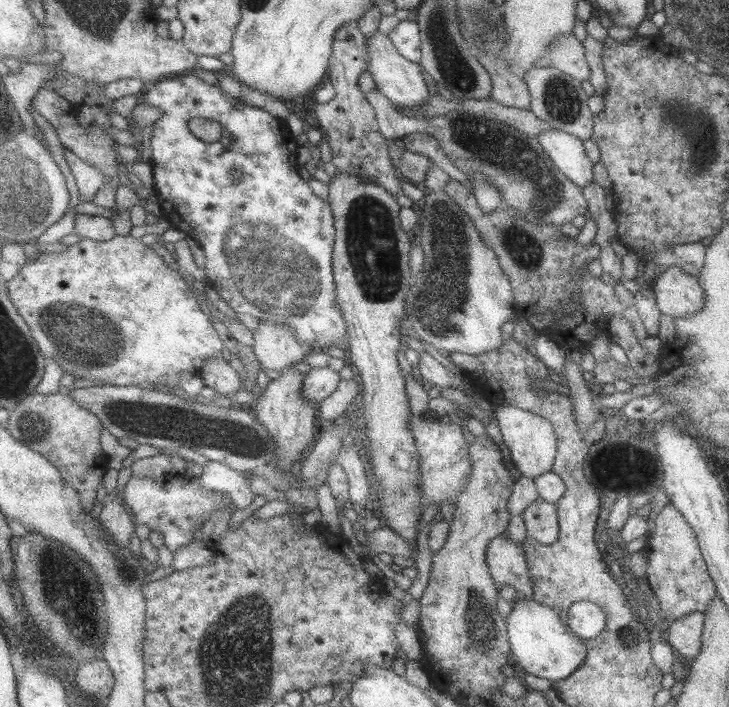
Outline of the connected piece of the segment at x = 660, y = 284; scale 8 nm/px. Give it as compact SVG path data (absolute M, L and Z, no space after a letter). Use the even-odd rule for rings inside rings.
M679 265L660 268L660 274L656 276L650 288L654 292L654 299L660 314L667 314L672 318L693 314L701 308L704 302L704 294L698 279L682 271Z

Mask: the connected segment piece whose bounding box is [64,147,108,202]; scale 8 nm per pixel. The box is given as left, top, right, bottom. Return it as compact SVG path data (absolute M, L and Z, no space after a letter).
M65 147L65 159L75 176L81 200L92 201L94 196L108 184L107 177L96 166L89 164L84 158Z

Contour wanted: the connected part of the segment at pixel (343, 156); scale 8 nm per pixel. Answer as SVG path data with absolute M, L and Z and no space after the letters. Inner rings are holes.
M357 21L344 24L335 33L329 72L336 94L329 104L317 107L316 115L320 120L321 132L328 136L328 144L334 153L331 161L337 170L380 183L387 192L398 196L403 191L401 174L391 165L387 155L387 139L379 130L375 108L369 104L367 95L359 90L359 76L361 72L369 70L367 41L368 38Z

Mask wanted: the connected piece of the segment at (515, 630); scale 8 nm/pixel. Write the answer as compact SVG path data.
M532 596L517 598L511 604L511 610L504 621L514 666L522 674L533 674L552 682L567 678L586 655L581 642L569 632L565 622L560 620L552 608L533 600Z

